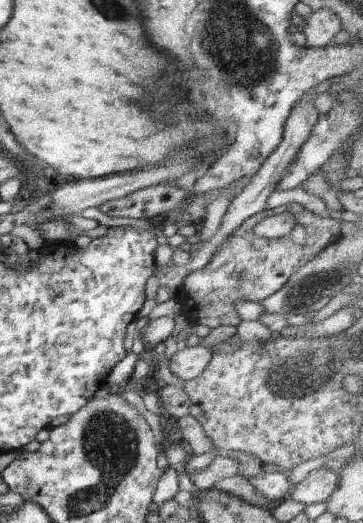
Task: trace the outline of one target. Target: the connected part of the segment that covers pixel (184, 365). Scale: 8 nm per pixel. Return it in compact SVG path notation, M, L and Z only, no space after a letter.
M202 346L179 349L170 359L170 372L182 381L198 378L212 357L211 349Z

